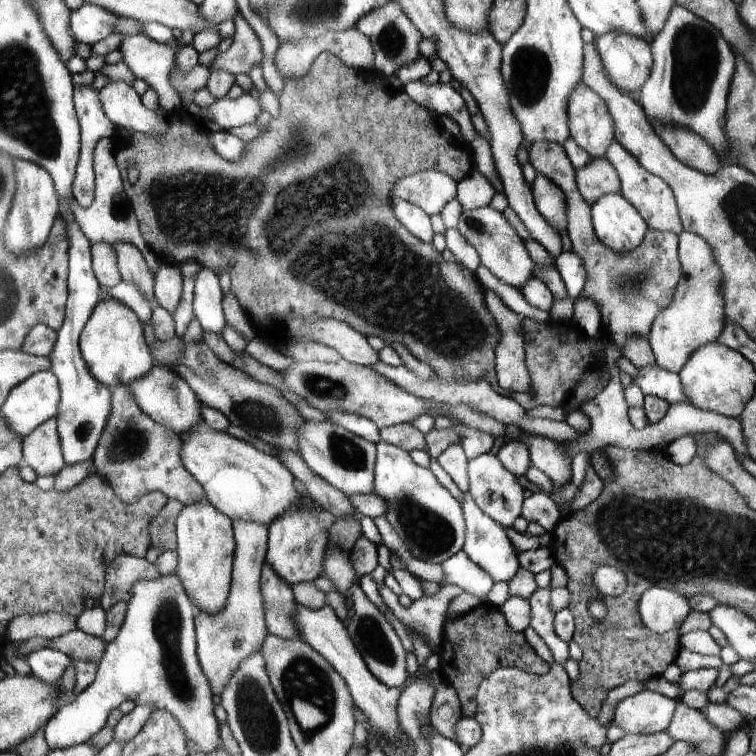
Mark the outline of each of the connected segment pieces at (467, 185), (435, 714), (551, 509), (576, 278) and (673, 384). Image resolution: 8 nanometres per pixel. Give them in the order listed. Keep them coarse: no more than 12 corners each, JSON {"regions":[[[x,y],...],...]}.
{"regions":[[[478,171],[457,182],[464,209],[487,207],[496,193]],[[441,682],[431,708],[434,730],[458,744],[456,691]],[[533,493],[521,516],[551,532],[563,517],[552,495]],[[562,250],[554,264],[567,296],[580,297],[586,282],[581,258]],[[637,369],[636,385],[669,405],[688,403],[678,374]]]}

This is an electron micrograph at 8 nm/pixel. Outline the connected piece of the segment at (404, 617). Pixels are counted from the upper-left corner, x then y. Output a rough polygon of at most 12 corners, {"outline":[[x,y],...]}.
{"outline":[[385,584],[377,587],[390,612],[438,653],[459,586],[442,584],[410,607]]}

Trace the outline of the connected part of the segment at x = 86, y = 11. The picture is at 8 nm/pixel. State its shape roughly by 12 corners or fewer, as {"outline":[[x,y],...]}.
{"outline":[[86,3],[71,16],[77,42],[93,47],[115,32],[120,17]]}

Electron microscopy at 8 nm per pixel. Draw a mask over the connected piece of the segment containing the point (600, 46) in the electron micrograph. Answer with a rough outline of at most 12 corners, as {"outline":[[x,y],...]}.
{"outline":[[620,31],[594,43],[613,84],[638,97],[652,47]]}

